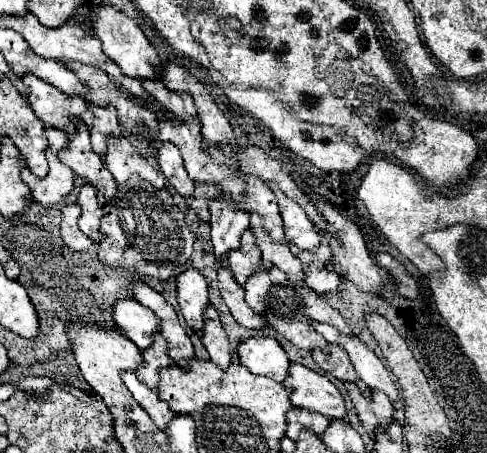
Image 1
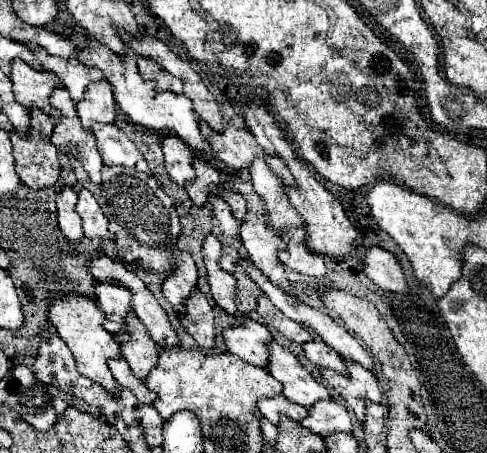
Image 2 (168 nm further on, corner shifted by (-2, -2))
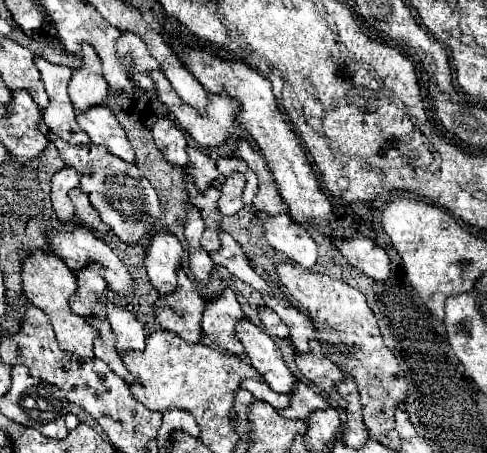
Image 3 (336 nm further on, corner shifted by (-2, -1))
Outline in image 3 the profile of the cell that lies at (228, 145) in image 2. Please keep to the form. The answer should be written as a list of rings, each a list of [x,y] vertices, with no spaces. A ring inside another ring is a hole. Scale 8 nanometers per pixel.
[[[150,71],[148,77],[150,77],[150,79],[154,81],[154,85],[156,85],[158,99],[160,99],[164,105],[168,105],[168,109],[174,113],[176,121],[192,135],[192,139],[194,139],[198,145],[202,145],[202,147],[218,147],[218,145],[222,145],[222,143],[230,137],[230,133],[236,133],[234,111],[238,111],[238,105],[234,105],[234,99],[230,99],[228,95],[224,95],[224,93],[222,93],[222,95],[208,95],[208,105],[206,105],[206,111],[204,111],[204,115],[202,115],[198,109],[186,105],[186,103],[174,93],[170,81],[164,77],[162,71]]]

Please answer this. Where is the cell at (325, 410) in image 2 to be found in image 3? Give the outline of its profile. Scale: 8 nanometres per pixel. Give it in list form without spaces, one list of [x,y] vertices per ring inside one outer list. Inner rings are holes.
[[[294,383],[294,391],[290,393],[290,405],[286,409],[280,409],[278,413],[286,419],[306,419],[316,409],[326,409],[328,403],[308,385]]]

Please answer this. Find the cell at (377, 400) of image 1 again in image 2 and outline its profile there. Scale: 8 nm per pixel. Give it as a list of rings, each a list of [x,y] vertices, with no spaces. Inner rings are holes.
[[[346,360],[348,364],[348,376],[340,376],[334,370],[320,370],[322,378],[346,400],[346,406],[354,410],[358,422],[364,422],[366,402],[382,402],[384,392],[380,388],[378,378],[360,366],[354,366],[354,362]]]

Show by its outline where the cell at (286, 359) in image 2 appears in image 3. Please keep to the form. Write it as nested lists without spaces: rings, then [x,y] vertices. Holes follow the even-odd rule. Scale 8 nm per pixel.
[[[246,317],[234,327],[238,339],[242,341],[244,353],[250,359],[250,365],[264,377],[268,387],[276,393],[290,393],[296,377],[286,367],[282,353],[278,351],[274,339],[250,323]]]

